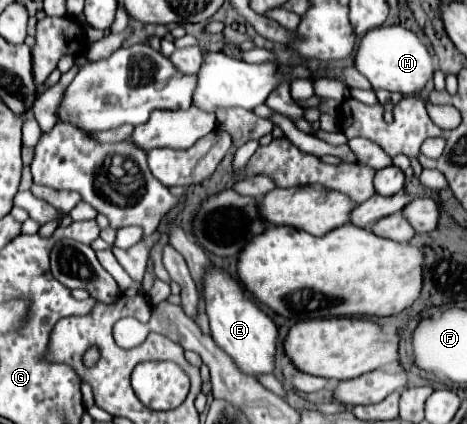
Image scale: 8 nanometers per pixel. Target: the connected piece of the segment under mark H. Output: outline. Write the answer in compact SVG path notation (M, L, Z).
M391 25L391 27L377 27L371 29L359 43L355 53L355 69L365 75L373 89L387 89L399 91L403 95L417 91L427 85L433 77L433 59L427 47L419 41L415 33L405 27Z

